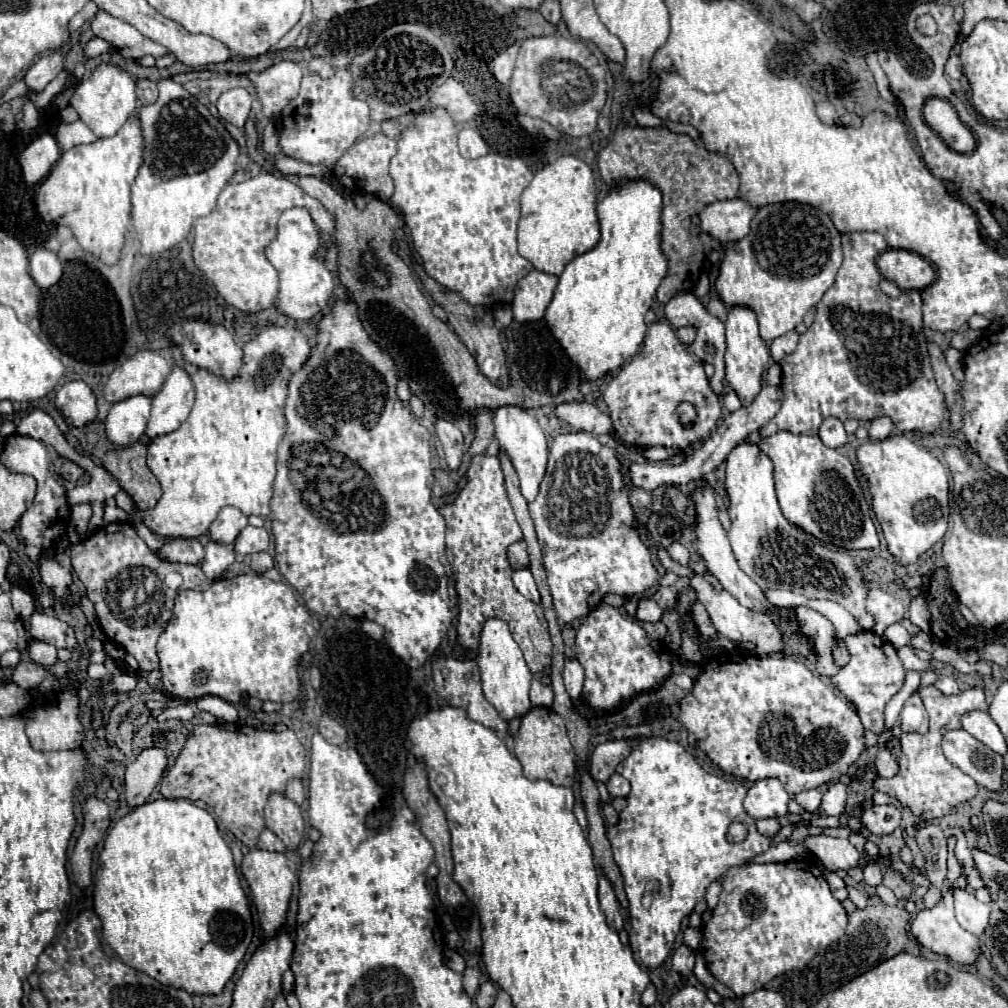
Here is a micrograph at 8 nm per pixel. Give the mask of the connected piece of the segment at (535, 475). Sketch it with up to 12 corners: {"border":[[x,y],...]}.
{"border":[[519,405],[495,411],[495,437],[533,501],[547,467],[547,441]]}

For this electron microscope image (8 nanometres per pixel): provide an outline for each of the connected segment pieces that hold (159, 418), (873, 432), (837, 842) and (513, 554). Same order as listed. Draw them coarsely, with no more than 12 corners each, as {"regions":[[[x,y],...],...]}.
{"regions":[[[173,373],[153,397],[147,437],[175,431],[191,411],[195,387]],[[877,417],[869,423],[869,439],[885,439],[893,433],[889,417]],[[807,837],[807,851],[829,871],[851,869],[859,853],[847,839]],[[525,541],[509,547],[509,563],[513,569],[529,567]]]}

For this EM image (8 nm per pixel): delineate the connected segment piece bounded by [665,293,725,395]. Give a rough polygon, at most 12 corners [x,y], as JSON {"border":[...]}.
{"border":[[693,293],[665,305],[675,329],[693,326],[689,351],[711,363],[711,387],[723,393],[725,325]]}

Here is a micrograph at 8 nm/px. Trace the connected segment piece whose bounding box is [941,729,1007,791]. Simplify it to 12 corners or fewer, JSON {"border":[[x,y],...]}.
{"border":[[965,729],[943,735],[947,761],[1001,791],[1003,757]]}

